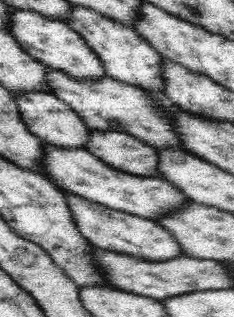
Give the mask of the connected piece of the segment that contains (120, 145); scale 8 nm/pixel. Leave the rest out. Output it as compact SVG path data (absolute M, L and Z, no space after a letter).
M90 132L86 148L115 170L136 177L161 178L158 151L133 135L120 132Z

